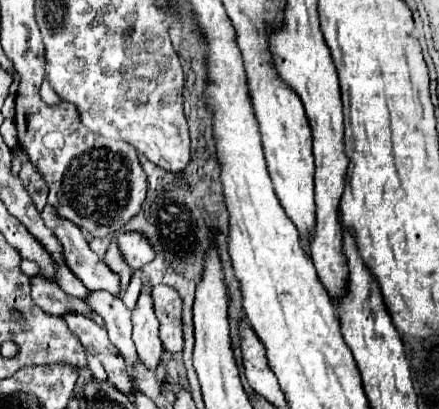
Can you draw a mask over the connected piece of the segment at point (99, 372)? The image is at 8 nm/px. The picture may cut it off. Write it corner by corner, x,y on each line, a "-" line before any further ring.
87,353
87,365
96,381
107,379
107,374
101,363
89,353

